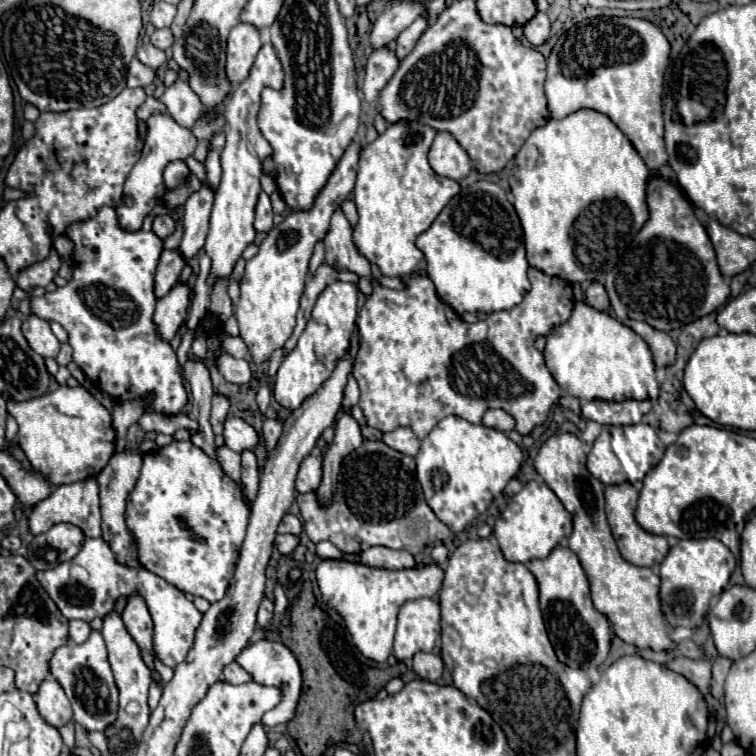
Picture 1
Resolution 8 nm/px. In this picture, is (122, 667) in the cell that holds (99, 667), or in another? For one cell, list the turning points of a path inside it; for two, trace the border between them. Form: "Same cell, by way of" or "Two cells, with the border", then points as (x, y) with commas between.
Two cells, with the border (101, 631), (108, 650), (109, 662), (111, 663), (115, 682), (119, 687), (118, 720), (114, 726), (106, 729), (105, 733)

